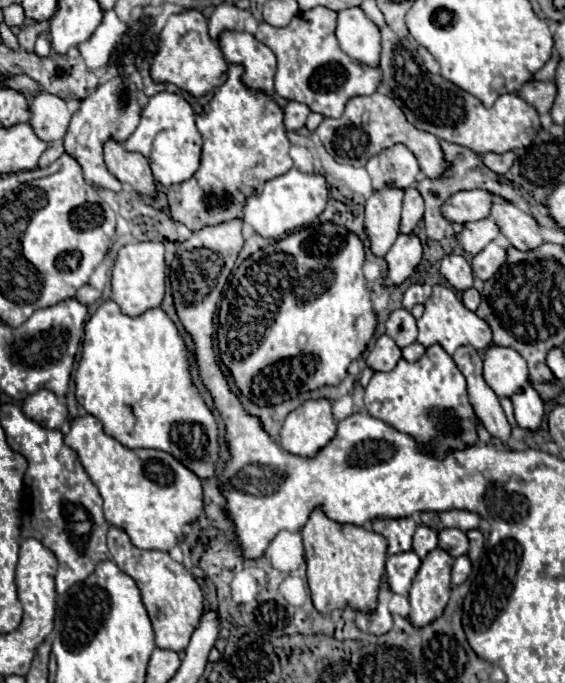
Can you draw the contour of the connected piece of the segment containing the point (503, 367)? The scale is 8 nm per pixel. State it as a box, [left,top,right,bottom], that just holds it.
[484,344,530,398]

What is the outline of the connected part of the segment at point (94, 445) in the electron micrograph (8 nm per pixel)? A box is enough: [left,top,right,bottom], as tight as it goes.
[64,414,204,552]

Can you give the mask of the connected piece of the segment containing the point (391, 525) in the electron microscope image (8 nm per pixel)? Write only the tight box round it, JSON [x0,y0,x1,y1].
[372,518,416,554]

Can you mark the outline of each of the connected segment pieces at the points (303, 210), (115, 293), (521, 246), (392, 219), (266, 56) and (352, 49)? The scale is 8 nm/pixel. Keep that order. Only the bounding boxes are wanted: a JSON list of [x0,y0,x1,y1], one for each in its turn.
[[244,168,328,238],[112,242,166,316],[490,202,544,250],[364,188,404,256],[218,32,276,96],[336,8,380,68]]

